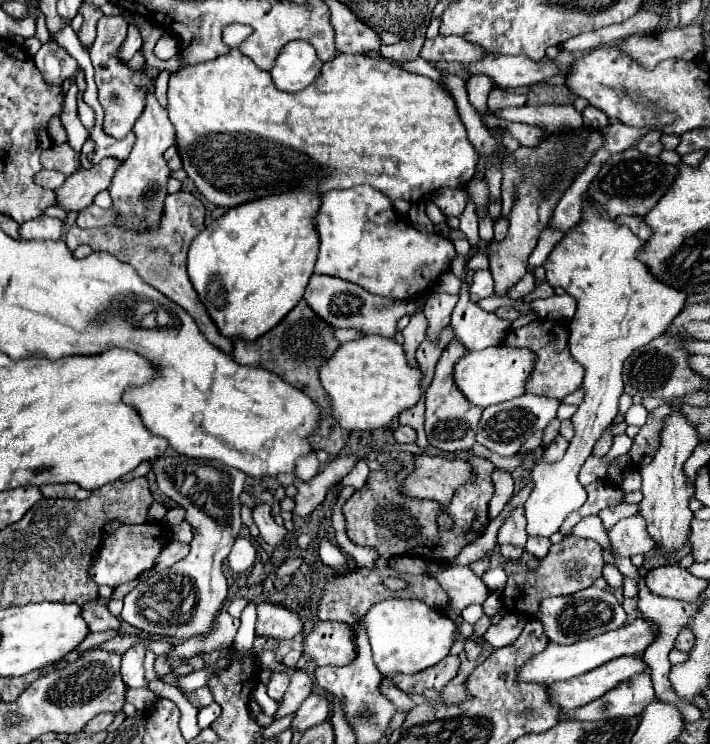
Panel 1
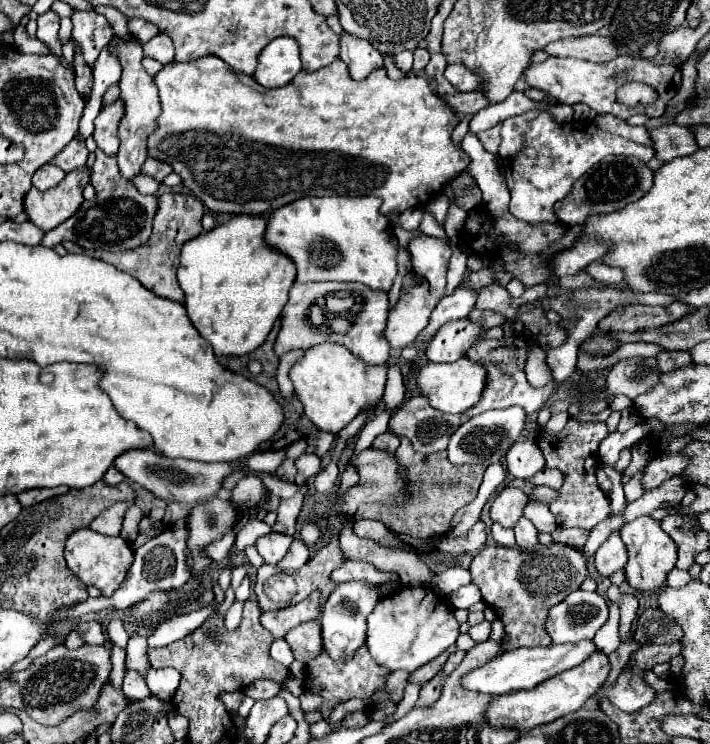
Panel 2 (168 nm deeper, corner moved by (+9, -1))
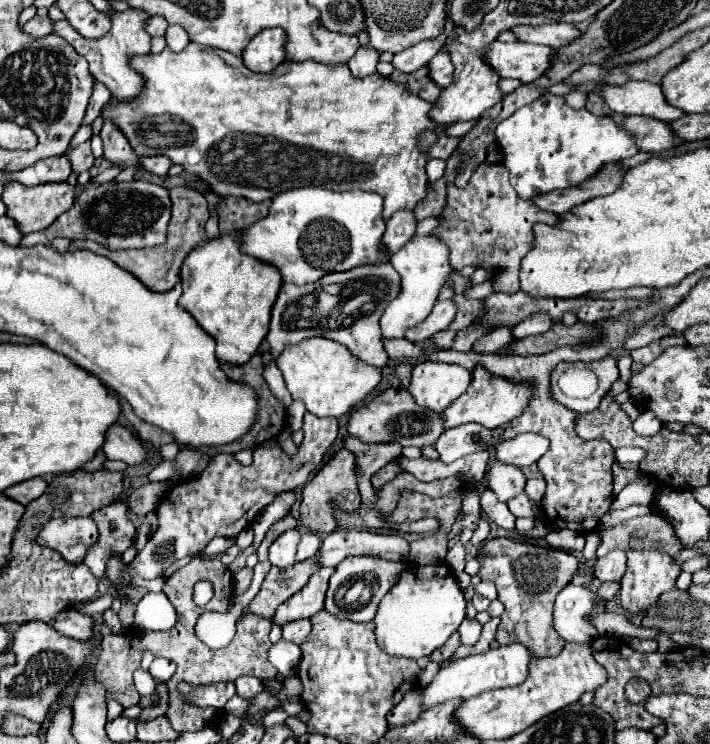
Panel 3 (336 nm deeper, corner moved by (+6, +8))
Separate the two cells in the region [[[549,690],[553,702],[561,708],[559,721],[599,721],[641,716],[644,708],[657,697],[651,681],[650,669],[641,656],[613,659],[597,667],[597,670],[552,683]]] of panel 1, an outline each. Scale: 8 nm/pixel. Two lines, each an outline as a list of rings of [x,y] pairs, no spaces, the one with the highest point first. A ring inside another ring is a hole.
[[[623,656],[604,663],[597,667],[597,670],[552,683],[549,690],[553,702],[556,702],[561,710],[573,709],[602,698],[602,695],[614,690],[619,683],[642,674],[646,668],[648,664],[641,656]]]
[[[650,669],[640,675],[619,683],[614,690],[594,699],[586,705],[573,709],[561,710],[559,721],[599,721],[619,717],[641,716],[644,708],[656,698]]]

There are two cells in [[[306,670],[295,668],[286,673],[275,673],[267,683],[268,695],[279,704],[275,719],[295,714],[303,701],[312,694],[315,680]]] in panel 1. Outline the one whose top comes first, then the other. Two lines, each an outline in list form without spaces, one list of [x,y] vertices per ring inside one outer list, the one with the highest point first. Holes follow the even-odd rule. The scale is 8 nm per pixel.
[[[295,668],[292,671],[286,671],[284,673],[289,677],[289,686],[285,691],[283,701],[281,701],[275,713],[275,719],[285,717],[285,715],[287,716],[292,713],[295,714],[303,701],[312,694],[315,680],[306,670],[306,668]]]
[[[275,673],[273,678],[269,680],[267,683],[267,692],[274,701],[277,701],[278,704],[283,701],[285,691],[289,686],[289,677],[287,677],[284,673]]]

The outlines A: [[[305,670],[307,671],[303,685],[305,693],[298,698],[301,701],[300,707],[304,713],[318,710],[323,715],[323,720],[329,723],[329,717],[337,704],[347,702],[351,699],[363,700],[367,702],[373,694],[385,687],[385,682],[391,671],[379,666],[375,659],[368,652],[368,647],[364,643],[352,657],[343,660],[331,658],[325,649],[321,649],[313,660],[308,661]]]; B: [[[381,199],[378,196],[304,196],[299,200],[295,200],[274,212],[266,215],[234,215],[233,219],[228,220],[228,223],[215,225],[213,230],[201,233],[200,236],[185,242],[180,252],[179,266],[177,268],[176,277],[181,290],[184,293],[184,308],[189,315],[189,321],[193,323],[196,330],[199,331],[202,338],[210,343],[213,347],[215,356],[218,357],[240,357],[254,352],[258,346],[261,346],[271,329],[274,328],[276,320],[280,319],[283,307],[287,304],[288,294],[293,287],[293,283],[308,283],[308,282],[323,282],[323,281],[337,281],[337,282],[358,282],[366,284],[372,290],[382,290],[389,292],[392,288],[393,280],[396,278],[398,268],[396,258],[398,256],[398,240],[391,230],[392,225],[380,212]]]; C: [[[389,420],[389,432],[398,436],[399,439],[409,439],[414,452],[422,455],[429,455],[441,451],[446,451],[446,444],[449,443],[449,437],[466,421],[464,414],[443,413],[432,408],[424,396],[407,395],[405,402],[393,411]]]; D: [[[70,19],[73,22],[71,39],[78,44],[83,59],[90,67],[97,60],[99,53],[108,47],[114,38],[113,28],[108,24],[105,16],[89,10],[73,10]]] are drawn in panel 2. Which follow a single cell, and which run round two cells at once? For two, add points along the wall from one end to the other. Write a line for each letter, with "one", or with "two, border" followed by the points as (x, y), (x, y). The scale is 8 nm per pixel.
A: two, border (305, 692), (314, 692), (320, 697), (321, 702), (317, 706), (318, 709)
B: two, border (267, 214), (263, 241), (273, 249), (283, 253), (292, 262), (296, 269), (296, 280)
C: one
D: one

